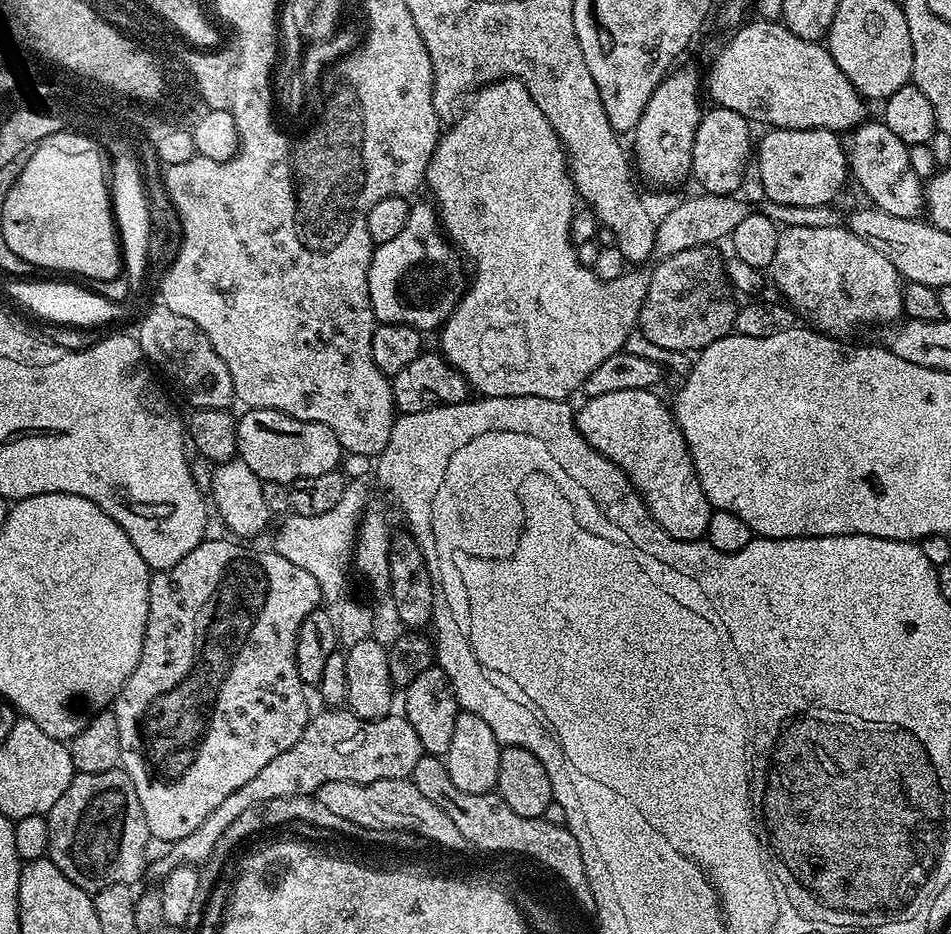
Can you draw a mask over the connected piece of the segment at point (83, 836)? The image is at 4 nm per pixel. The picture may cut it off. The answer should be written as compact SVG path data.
M111 768L102 774L77 772L72 777L70 786L66 786L66 791L62 793L62 798L58 798L58 802L54 802L54 806L48 811L47 818L50 826L50 846L48 847L47 859L52 860L54 866L58 866L58 870L62 870L62 874L66 874L66 878L70 878L70 882L74 882L89 894L95 894L95 892L102 890L106 886L118 886L119 884L139 885L140 875L146 872L146 865L150 860L150 855L148 856L150 837L146 826L146 814L142 814L142 802L138 802L138 794L134 794L134 782L130 782L128 775L120 768Z

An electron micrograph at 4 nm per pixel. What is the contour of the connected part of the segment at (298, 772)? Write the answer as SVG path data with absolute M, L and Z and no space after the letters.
M332 706L328 712L320 712L309 719L306 730L298 742L290 750L282 750L263 768L246 786L234 790L230 798L225 798L191 834L186 838L171 841L165 856L151 861L150 872L156 878L163 878L180 865L203 865L214 850L218 838L230 822L236 821L250 806L258 806L258 802L270 802L270 798L286 798L287 796L310 796L326 782L358 782L369 784L386 778L407 780L411 777L414 766L418 766L418 758L426 755L422 742L418 742L418 734L414 726L402 714L389 714L381 720L363 720L358 718L347 707Z

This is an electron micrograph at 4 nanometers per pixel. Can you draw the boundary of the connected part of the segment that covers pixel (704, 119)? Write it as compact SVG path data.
M712 106L701 115L698 130L694 134L694 154L692 155L691 179L701 184L703 191L709 196L730 196L739 193L744 184L744 175L750 172L750 161L754 156L753 125L742 114L729 108Z

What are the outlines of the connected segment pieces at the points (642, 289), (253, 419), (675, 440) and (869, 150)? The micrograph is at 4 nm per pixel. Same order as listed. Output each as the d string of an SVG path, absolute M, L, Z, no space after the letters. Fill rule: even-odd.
M505 78L503 80L493 80L492 83L484 85L471 97L472 105L468 109L461 111L456 119L451 121L452 128L441 135L436 144L434 154L430 158L428 175L426 177L426 188L432 191L430 197L438 213L438 223L446 233L449 241L456 242L460 236L458 248L465 257L472 259L472 264L476 267L476 273L471 273L470 283L466 291L456 304L456 309L448 315L439 329L440 347L444 359L448 361L468 380L468 383L481 397L484 398L515 398L518 396L533 396L534 398L550 398L551 400L567 401L568 396L575 392L579 393L584 387L586 378L594 374L606 358L610 358L616 352L625 347L628 335L634 332L638 324L637 314L642 310L642 302L646 298L648 289L647 279L640 280L639 271L632 270L627 273L623 280L603 280L598 278L587 263L580 261L577 245L571 238L571 220L578 209L578 197L576 186L572 181L572 173L568 170L568 158L561 144L558 134L550 126L546 114L538 110L534 98L530 98L530 90L520 80ZM620 292L632 292L632 300L628 296L623 296ZM632 304L632 312L627 312L627 308Z
M250 408L241 413L236 421L238 458L246 462L246 466L250 466L260 480L290 486L296 480L335 472L341 467L342 449L330 426L290 418L290 414L282 414L278 410Z
M614 390L614 394L598 394L589 396L575 413L576 428L610 462L614 462L628 476L636 491L644 497L644 504L650 514L676 540L698 540L708 531L708 523L714 511L712 503L702 490L702 482L696 473L690 450L686 446L686 438L678 426L672 409L667 403L656 397L655 391Z
M865 122L851 133L848 162L851 179L862 186L865 197L886 214L915 220L926 208L926 184L910 164L909 145L902 142L883 122Z

